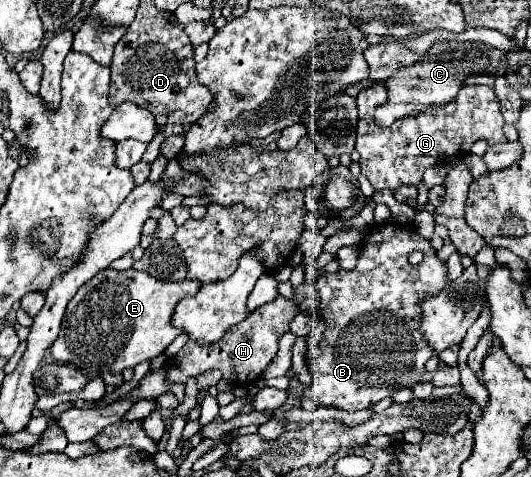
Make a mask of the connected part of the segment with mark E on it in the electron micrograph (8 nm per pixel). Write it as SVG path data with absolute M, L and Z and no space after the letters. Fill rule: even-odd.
M105 268L85 282L67 304L61 332L51 346L51 356L61 364L79 364L79 370L87 378L95 378L99 372L121 374L125 368L135 368L159 356L179 336L179 330L171 326L171 314L177 302L197 294L199 286L199 282L191 280L159 282L147 272L133 268Z

